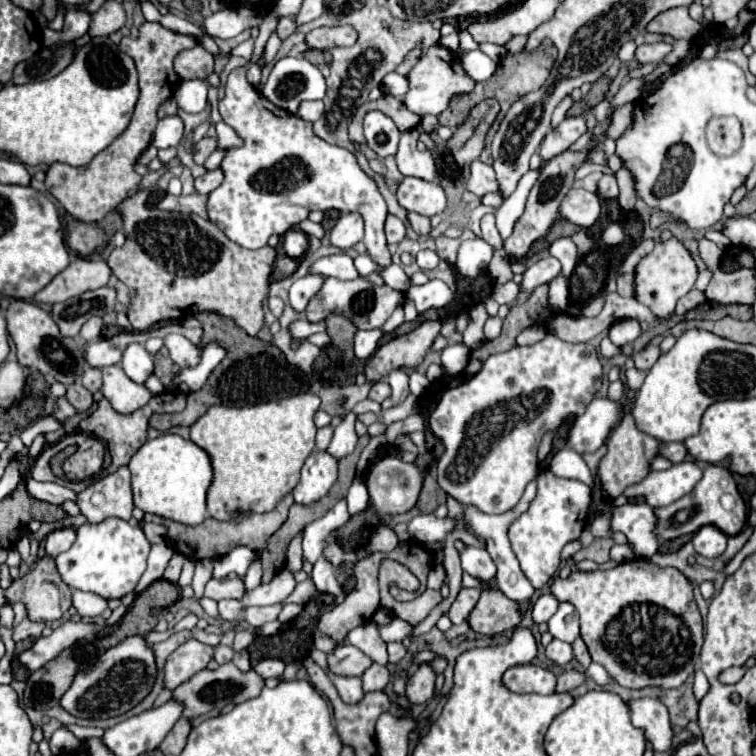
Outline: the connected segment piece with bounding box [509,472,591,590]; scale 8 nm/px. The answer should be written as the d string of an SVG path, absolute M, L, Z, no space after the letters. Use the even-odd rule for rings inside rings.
M541 472L537 476L537 496L531 502L529 510L523 512L509 528L509 540L513 552L521 564L521 570L529 578L529 582L541 590L545 588L559 570L561 550L569 540L581 536L585 528L585 518L591 502L591 490L577 480L563 480L553 476L551 472Z

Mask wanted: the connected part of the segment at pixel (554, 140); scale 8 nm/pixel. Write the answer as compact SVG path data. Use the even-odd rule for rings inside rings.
M583 116L565 118L559 126L551 128L551 130L547 132L547 136L543 138L541 148L539 148L541 160L551 160L551 158L559 156L559 154L565 152L583 132L585 132L585 118L583 118Z

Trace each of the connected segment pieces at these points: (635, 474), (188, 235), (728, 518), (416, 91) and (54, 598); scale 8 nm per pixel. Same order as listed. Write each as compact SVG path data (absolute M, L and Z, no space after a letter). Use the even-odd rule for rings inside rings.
M625 410L621 416L621 422L615 426L613 434L609 436L607 446L609 446L609 452L601 460L599 478L601 478L605 492L611 496L611 494L623 494L623 482L641 482L649 474L649 464L657 456L659 440L641 432L635 424L631 410Z
M139 194L125 198L117 210L125 222L127 252L109 254L107 266L113 276L133 288L127 318L135 330L149 330L161 320L181 320L209 310L233 318L249 336L259 332L275 248L247 250L231 242L213 222L197 214L147 208L139 202Z
M707 466L707 470L703 472L701 482L691 490L689 496L683 496L681 500L663 506L663 508L655 508L655 516L657 516L657 524L655 524L655 536L659 540L675 540L683 534L691 534L697 532L701 526L717 526L721 532L725 532L727 536L735 536L745 528L747 522L747 506L737 490L737 484L731 476L729 470L721 468L721 466ZM723 494L731 494L735 498L735 506L731 510L725 510L721 506L721 496Z
M439 44L431 46L419 58L419 62L409 70L407 80L409 80L409 90L403 96L403 104L419 116L425 116L425 114L435 114L437 116L449 106L451 96L465 94L465 92L471 92L475 88L473 80L469 80L469 76L465 76L465 70L461 68L459 58Z
M45 556L37 568L29 570L23 578L13 580L11 586L5 590L5 598L7 604L13 602L23 602L27 608L27 616L33 622L53 622L57 618L61 618L69 606L71 606L71 590L69 586L57 576L57 568L55 568L55 560L51 556Z

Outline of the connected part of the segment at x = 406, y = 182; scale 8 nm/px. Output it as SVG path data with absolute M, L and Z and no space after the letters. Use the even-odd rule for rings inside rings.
M403 178L397 188L397 200L405 210L435 216L447 206L443 188L437 182L425 182L421 178Z

